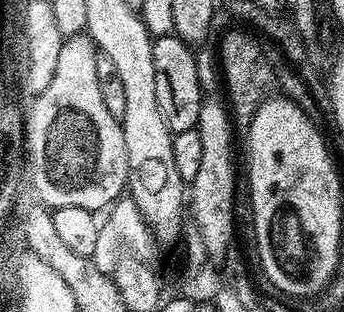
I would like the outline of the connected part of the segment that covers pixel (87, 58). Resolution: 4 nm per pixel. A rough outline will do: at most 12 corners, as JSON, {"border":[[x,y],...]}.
{"border":[[65,38],[26,110],[28,178],[52,210],[111,207],[124,127],[95,42]]}

